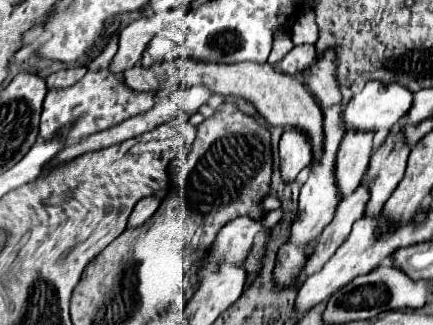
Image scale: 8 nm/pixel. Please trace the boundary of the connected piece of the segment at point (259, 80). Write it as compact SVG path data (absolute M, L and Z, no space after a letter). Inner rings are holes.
M172 61L158 63L152 69L144 69L140 65L124 71L128 87L134 91L160 91L160 83L164 85L204 85L212 89L216 95L224 97L240 97L254 105L254 109L272 125L302 131L312 145L312 163L318 161L324 153L324 113L312 93L302 85L302 77L290 77L278 73L272 65L264 63L234 63L234 65L212 65L212 63L194 63L194 61Z

